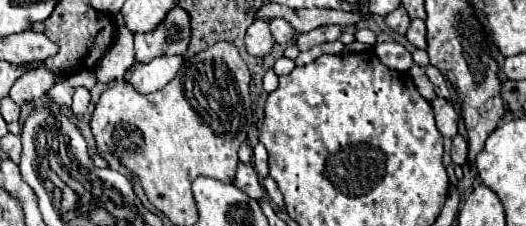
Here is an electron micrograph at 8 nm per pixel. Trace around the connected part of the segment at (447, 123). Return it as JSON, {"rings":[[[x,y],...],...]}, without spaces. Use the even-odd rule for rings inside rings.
{"rings":[[[442,97],[434,99],[434,101],[432,101],[432,107],[434,107],[434,113],[436,113],[438,131],[440,131],[442,137],[444,137],[442,163],[446,171],[448,171],[449,180],[452,181],[452,183],[458,183],[458,179],[454,177],[455,164],[451,161],[450,156],[452,139],[454,139],[456,133],[458,133],[458,127],[456,127],[456,125],[458,125],[458,113],[456,113],[456,109],[454,109],[446,99],[442,99]]]}

